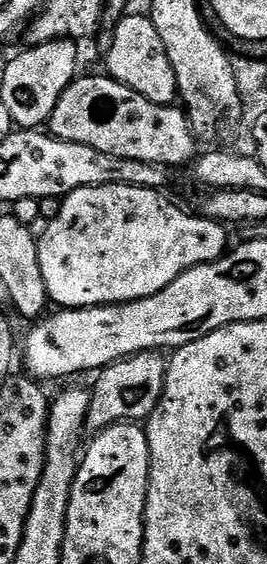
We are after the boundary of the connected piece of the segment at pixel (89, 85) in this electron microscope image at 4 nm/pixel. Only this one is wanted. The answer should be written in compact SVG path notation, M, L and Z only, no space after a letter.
M106 75L76 76L71 85L65 87L61 99L57 99L57 107L53 107L49 132L62 141L81 143L93 147L93 151L117 155L117 159L137 159L137 163L178 167L186 166L197 156L196 134L182 108L153 103Z

